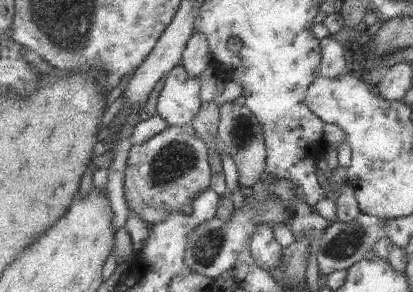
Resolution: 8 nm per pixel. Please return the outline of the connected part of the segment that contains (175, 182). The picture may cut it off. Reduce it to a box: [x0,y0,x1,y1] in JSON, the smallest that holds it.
[123,125,213,228]

